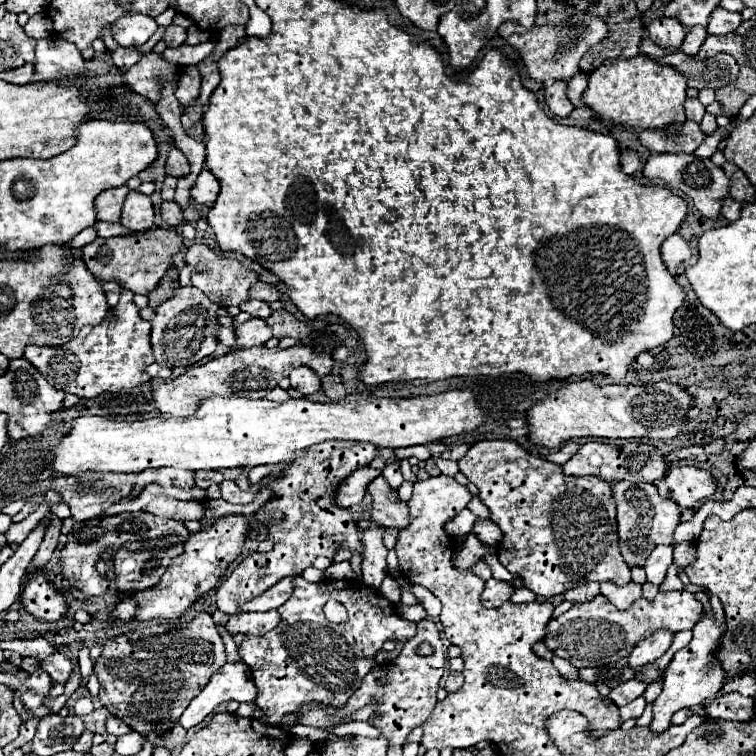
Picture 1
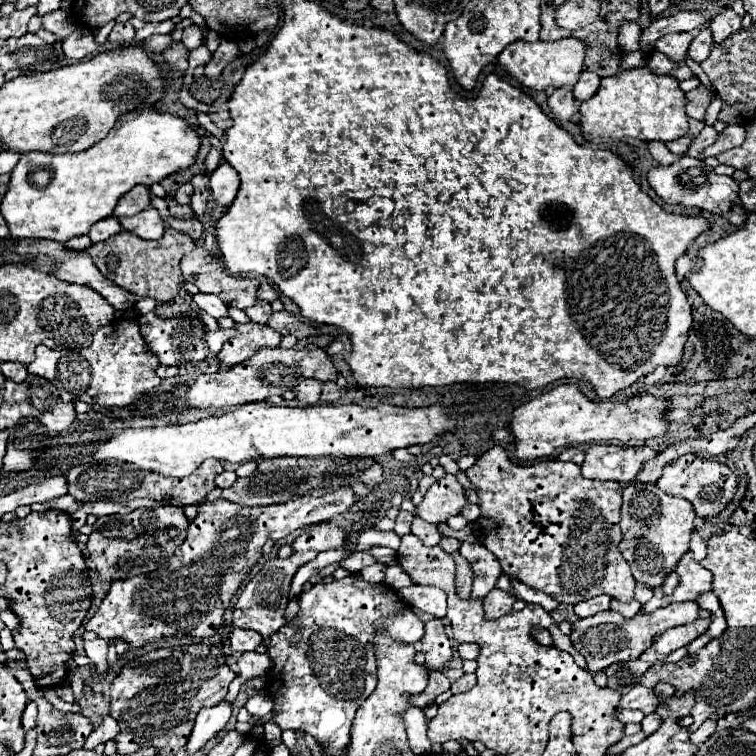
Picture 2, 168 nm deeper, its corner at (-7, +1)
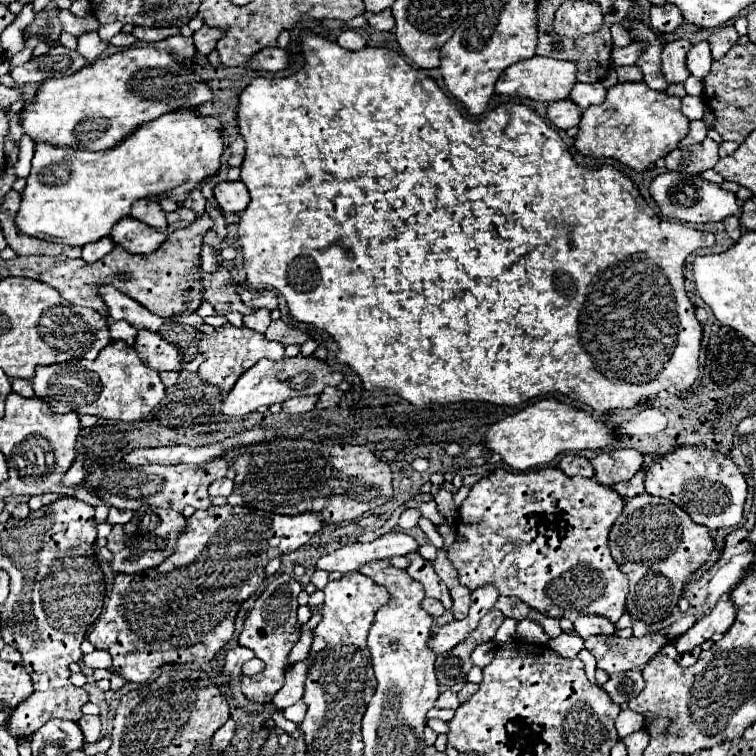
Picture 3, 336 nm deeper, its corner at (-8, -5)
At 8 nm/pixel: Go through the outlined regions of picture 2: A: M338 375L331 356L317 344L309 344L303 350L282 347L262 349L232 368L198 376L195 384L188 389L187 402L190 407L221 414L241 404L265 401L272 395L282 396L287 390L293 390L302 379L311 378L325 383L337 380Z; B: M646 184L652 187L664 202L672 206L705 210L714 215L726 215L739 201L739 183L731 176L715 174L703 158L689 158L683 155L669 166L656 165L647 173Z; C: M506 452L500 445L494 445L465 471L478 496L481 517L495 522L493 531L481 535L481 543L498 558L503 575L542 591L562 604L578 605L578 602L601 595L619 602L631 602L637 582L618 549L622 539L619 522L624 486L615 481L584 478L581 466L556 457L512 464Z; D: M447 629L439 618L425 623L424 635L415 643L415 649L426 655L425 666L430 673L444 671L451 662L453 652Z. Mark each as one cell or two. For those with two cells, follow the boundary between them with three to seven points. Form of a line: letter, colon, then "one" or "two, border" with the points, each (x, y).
A: one
B: one
C: one
D: one

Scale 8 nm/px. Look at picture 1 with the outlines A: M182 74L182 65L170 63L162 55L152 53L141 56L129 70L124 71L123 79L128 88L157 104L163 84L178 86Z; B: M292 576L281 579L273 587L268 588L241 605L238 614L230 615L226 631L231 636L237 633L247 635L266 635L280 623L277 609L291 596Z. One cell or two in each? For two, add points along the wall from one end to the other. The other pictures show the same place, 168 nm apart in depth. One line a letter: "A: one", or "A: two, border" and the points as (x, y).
A: one
B: two, border (240, 610), (258, 611), (276, 610)

